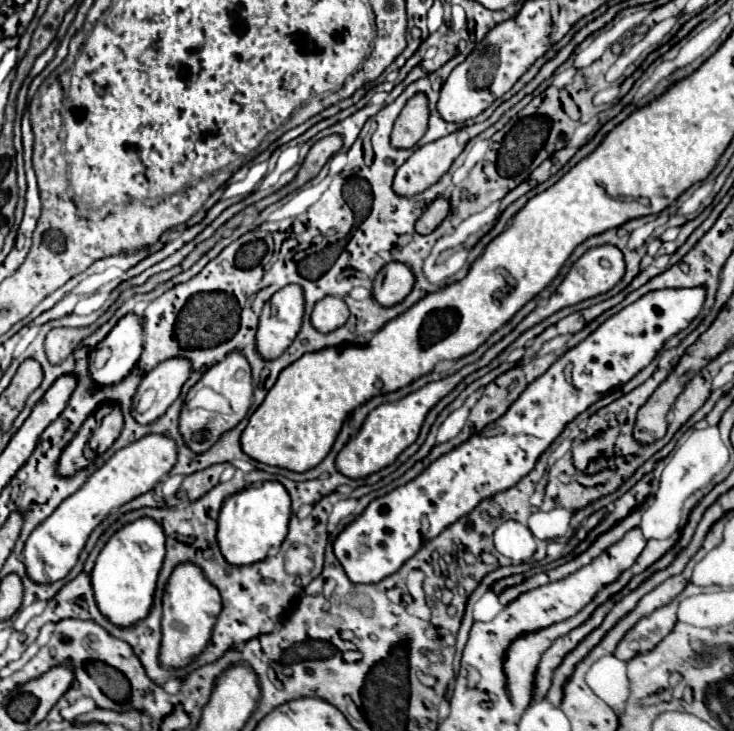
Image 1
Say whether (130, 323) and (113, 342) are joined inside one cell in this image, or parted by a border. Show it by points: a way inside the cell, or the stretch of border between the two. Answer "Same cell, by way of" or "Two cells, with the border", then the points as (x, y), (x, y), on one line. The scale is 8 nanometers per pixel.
Same cell, by way of (121, 333)

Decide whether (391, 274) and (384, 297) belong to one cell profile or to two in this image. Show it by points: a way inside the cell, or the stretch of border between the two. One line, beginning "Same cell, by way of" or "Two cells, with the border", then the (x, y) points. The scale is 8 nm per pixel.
Same cell, by way of (388, 286)

